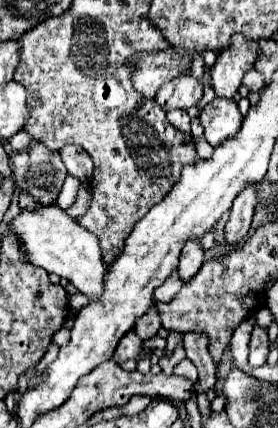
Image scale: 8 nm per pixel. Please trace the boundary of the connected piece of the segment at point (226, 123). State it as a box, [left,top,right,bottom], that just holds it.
[200,98,242,146]

